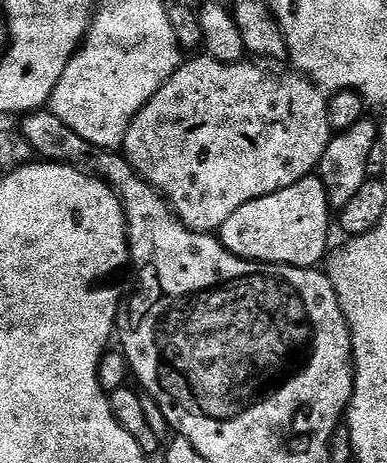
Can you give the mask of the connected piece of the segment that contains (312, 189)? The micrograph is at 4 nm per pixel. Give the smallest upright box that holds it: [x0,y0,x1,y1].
[217,175,333,269]

